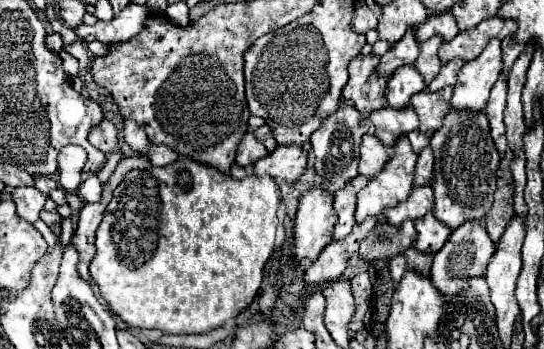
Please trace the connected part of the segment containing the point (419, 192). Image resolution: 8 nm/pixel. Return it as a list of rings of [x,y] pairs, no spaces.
[[[422,185],[422,187],[414,187],[408,195],[406,201],[398,203],[396,207],[390,207],[390,209],[384,209],[382,215],[386,217],[386,221],[390,225],[396,225],[402,223],[404,219],[420,219],[422,215],[426,215],[428,211],[432,211],[432,205],[434,205],[434,195],[432,195],[432,187],[430,185]]]

